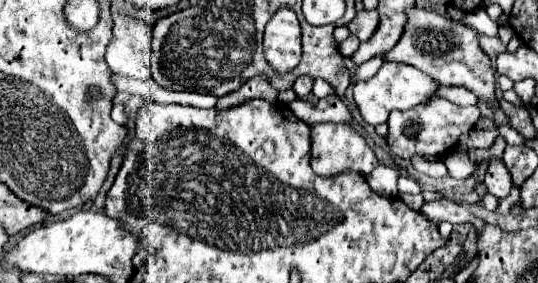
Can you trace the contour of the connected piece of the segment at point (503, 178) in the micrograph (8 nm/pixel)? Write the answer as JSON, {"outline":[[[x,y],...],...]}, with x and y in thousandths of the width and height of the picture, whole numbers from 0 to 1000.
{"outline":[[[924,558],[909,565],[909,594],[905,594],[905,615],[898,629],[898,650],[905,657],[905,671],[916,693],[924,693],[924,678],[950,671],[950,608],[942,601],[935,565],[924,565]]]}

